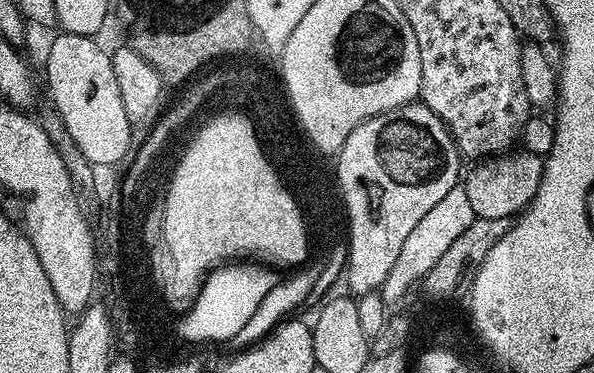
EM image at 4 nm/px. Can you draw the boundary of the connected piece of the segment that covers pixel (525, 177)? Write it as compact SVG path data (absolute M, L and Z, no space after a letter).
M526 150L506 152L486 157L475 168L471 169L463 180L463 187L468 195L469 206L476 217L495 219L512 217L526 207L528 201L539 189L540 176L543 173L542 157L535 156Z

